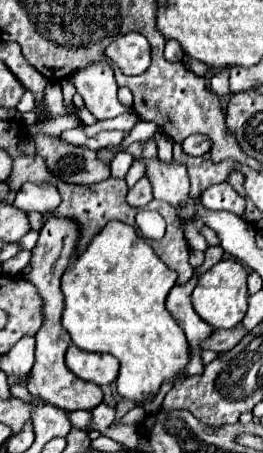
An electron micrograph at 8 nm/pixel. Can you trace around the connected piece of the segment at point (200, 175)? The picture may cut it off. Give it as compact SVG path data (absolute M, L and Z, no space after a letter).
M174 144L174 158L180 162L188 164L188 176L190 176L190 200L198 200L202 192L214 184L226 182L232 172L244 172L246 166L242 166L236 160L222 160L222 162L212 162L212 160L202 160L202 158L192 158L184 156L180 152L180 144Z

